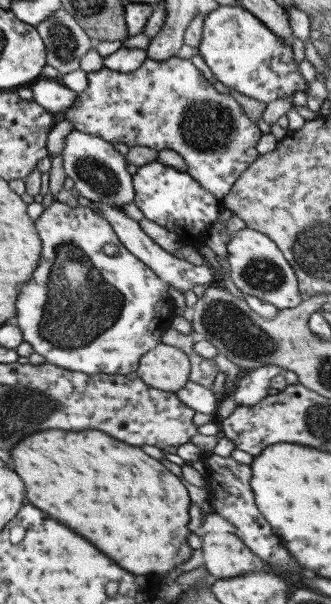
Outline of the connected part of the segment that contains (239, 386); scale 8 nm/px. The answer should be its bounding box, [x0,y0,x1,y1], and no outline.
[232,364,282,406]

